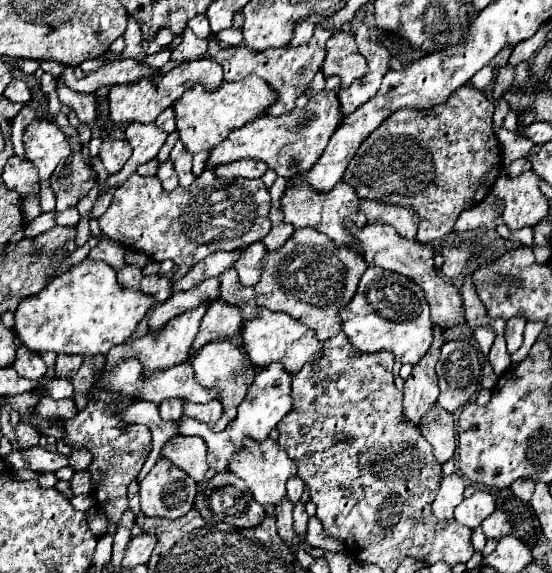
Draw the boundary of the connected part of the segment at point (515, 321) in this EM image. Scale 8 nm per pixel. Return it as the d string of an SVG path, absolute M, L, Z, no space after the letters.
M512 317L512 319L506 321L504 339L506 339L506 345L508 345L508 353L514 353L522 345L524 325L526 325L526 319L524 317Z

